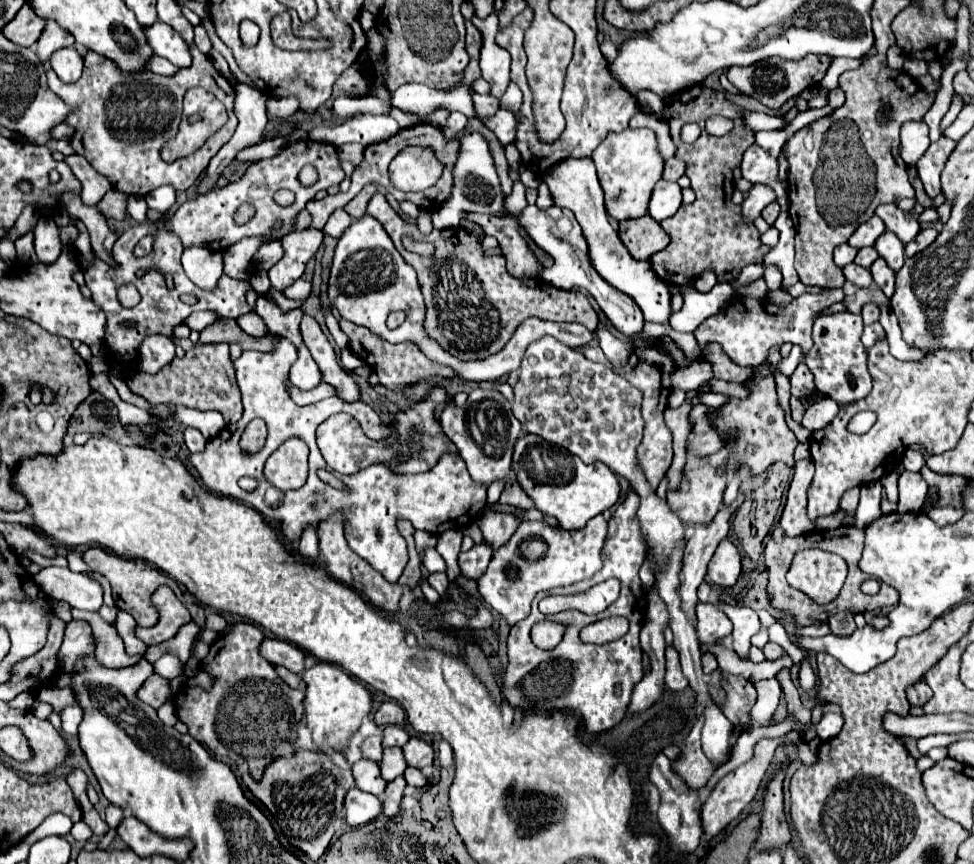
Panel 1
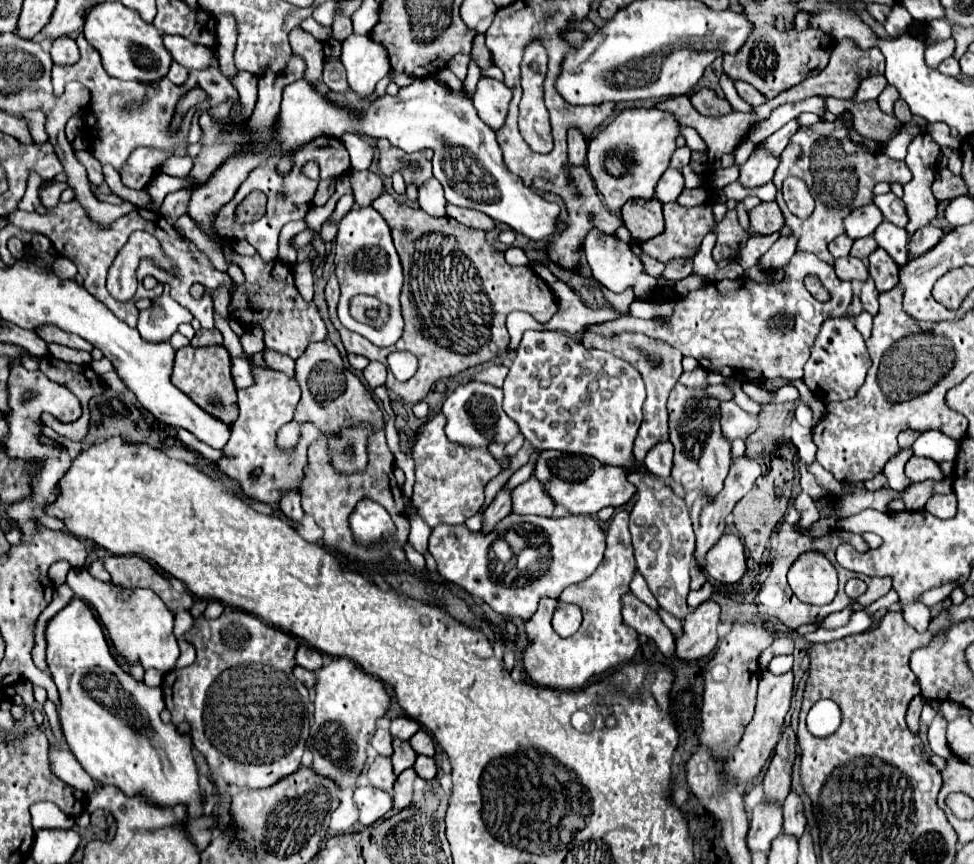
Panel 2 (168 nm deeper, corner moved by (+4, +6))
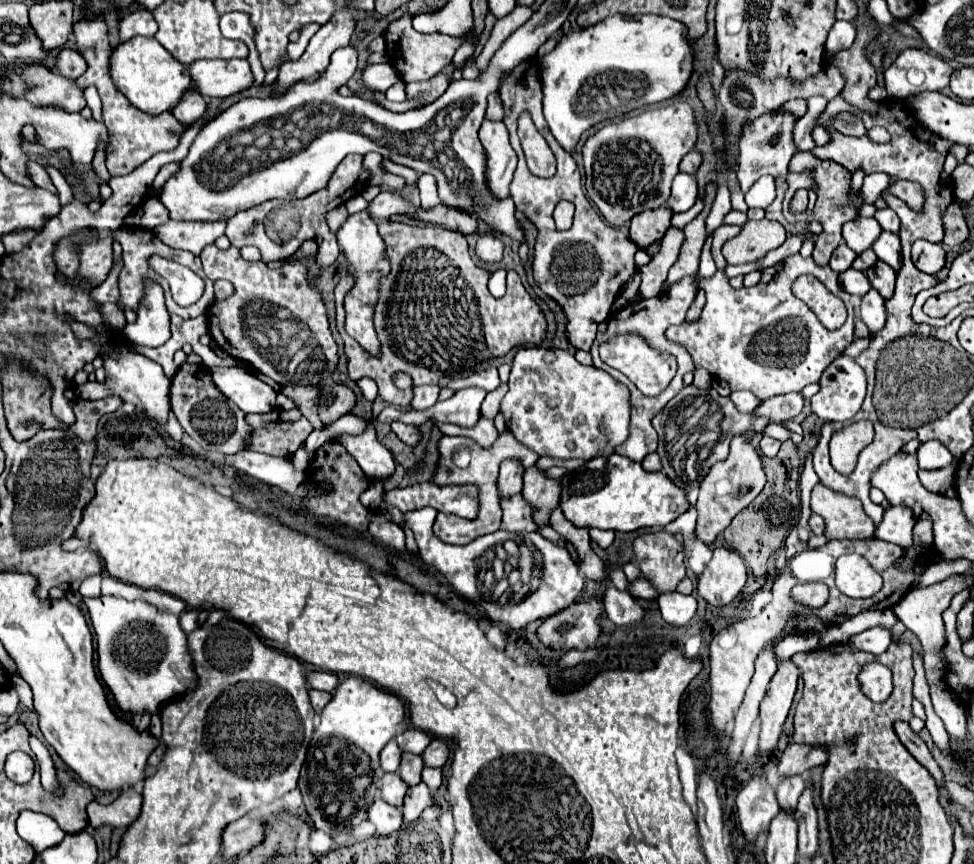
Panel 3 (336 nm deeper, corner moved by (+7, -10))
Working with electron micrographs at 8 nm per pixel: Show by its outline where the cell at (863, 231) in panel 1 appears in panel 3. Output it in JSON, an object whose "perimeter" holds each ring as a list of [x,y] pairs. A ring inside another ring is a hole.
{"perimeter":[[[860,216],[858,220],[846,222],[846,226],[842,228],[842,238],[856,254],[862,254],[864,250],[872,248],[872,244],[880,236],[880,232],[882,232],[882,228],[874,218]]]}

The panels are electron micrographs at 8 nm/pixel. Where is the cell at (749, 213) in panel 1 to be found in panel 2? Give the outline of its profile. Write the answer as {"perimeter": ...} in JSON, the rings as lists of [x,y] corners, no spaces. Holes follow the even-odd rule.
{"perimeter":[[[765,148],[753,150],[749,160],[739,166],[739,182],[747,188],[761,186],[765,182],[773,180],[773,172],[779,164],[779,156],[773,156],[771,152],[765,152]]]}

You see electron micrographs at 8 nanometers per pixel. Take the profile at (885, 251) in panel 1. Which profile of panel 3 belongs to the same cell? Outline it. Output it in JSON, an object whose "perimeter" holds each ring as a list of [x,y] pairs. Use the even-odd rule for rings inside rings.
{"perimeter":[[[882,232],[882,234],[878,236],[878,240],[874,242],[872,250],[876,252],[876,256],[878,256],[882,262],[886,262],[888,266],[892,266],[896,272],[900,270],[900,266],[902,266],[902,256],[900,256],[902,248],[900,248],[900,238],[898,238],[896,234],[892,234],[892,232]]]}

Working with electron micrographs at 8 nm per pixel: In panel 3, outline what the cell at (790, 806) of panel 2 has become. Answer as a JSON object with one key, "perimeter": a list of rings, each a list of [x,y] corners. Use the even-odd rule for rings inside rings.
{"perimeter":[[[794,776],[794,778],[784,778],[780,780],[780,784],[776,786],[776,794],[778,794],[778,804],[784,812],[790,812],[794,814],[796,812],[796,804],[798,804],[798,798],[802,796],[806,784],[800,776]]]}

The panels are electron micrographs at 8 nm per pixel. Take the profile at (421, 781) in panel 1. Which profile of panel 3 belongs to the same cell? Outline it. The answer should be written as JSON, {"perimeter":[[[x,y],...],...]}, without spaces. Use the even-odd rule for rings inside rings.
{"perimeter":[[[424,768],[422,770],[422,782],[430,788],[430,792],[434,794],[440,784],[442,784],[442,770],[440,768]]]}

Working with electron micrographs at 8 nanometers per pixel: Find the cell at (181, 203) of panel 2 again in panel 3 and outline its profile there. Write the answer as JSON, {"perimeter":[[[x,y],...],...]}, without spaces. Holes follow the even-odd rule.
{"perimeter":[[[150,198],[148,202],[144,202],[142,220],[140,220],[142,228],[156,228],[168,220],[170,220],[170,216],[166,212],[166,206],[158,198]]]}

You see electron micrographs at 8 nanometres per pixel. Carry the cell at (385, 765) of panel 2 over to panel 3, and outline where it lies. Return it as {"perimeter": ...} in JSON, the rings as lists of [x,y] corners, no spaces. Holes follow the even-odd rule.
{"perimeter":[[[396,772],[394,774],[384,774],[382,780],[380,780],[382,800],[392,804],[392,806],[398,806],[398,808],[402,806],[406,790],[408,790],[408,786],[402,782],[402,778]]]}

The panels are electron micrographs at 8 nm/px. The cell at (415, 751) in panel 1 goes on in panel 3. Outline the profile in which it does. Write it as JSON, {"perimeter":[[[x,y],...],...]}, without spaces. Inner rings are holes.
{"perimeter":[[[434,738],[422,752],[424,766],[442,766],[446,758],[448,758],[448,746],[444,744],[444,740],[438,740],[438,738]]]}

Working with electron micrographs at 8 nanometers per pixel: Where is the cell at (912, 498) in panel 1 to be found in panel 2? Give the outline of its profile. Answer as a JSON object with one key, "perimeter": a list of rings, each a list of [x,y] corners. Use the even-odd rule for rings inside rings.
{"perimeter":[[[913,456],[907,466],[905,466],[907,476],[911,478],[911,482],[923,482],[923,480],[943,480],[943,472],[939,468],[937,462],[923,458],[923,456]]]}

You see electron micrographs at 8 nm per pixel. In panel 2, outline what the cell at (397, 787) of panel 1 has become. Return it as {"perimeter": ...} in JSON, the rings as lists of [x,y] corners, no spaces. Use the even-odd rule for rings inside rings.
{"perimeter":[[[413,768],[405,770],[399,774],[397,782],[395,782],[395,796],[393,796],[393,802],[395,802],[395,810],[403,810],[411,804],[413,800],[413,782],[417,778],[417,772]]]}

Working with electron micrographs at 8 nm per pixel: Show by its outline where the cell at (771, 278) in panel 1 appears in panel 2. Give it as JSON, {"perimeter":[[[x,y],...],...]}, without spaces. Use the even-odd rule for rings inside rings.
{"perimeter":[[[779,236],[779,240],[771,246],[771,250],[767,254],[761,256],[759,262],[763,264],[765,270],[771,270],[771,268],[775,270],[775,268],[785,266],[791,260],[791,256],[795,254],[795,250],[797,250],[797,238]]]}

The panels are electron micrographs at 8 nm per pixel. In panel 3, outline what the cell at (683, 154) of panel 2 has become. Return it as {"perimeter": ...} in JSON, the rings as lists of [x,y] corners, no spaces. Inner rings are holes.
{"perimeter":[[[692,150],[692,152],[688,152],[688,154],[682,158],[682,162],[680,162],[680,172],[686,172],[686,174],[696,174],[696,170],[698,170],[700,162],[702,162],[700,154],[698,154],[696,150]]]}

